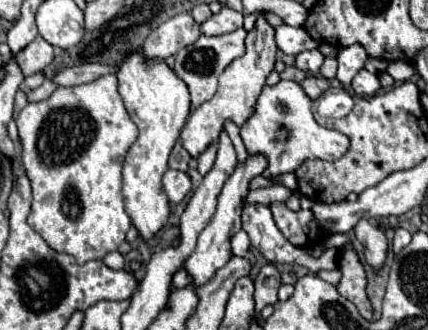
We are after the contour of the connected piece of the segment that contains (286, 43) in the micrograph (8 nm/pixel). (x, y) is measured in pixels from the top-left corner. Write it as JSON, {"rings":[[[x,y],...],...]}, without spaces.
{"rings":[[[279,25],[275,27],[275,43],[285,55],[297,55],[307,49],[317,49],[319,43],[311,39],[311,35],[301,29],[301,27],[289,27],[289,25]]]}

